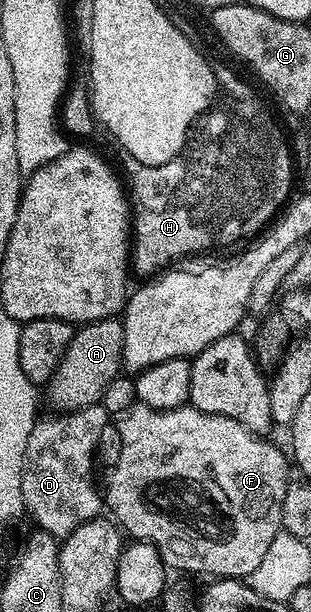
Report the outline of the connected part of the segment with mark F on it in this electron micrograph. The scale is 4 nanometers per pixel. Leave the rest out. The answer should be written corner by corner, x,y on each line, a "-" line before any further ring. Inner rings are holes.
134,406
120,417
121,425
117,428
117,436
121,439
121,449
117,452
117,463
109,476
109,489
104,489
103,500
111,513
112,519
126,533
129,532
134,541
146,540
153,544
155,550
163,558
166,569
178,568
181,572
202,572
205,578
244,579
249,577
267,554
271,541
282,531
282,506
286,486
291,479
288,457
264,437
248,431
234,419
221,416
215,412
204,412
192,406
172,408
171,410
154,410
144,406

